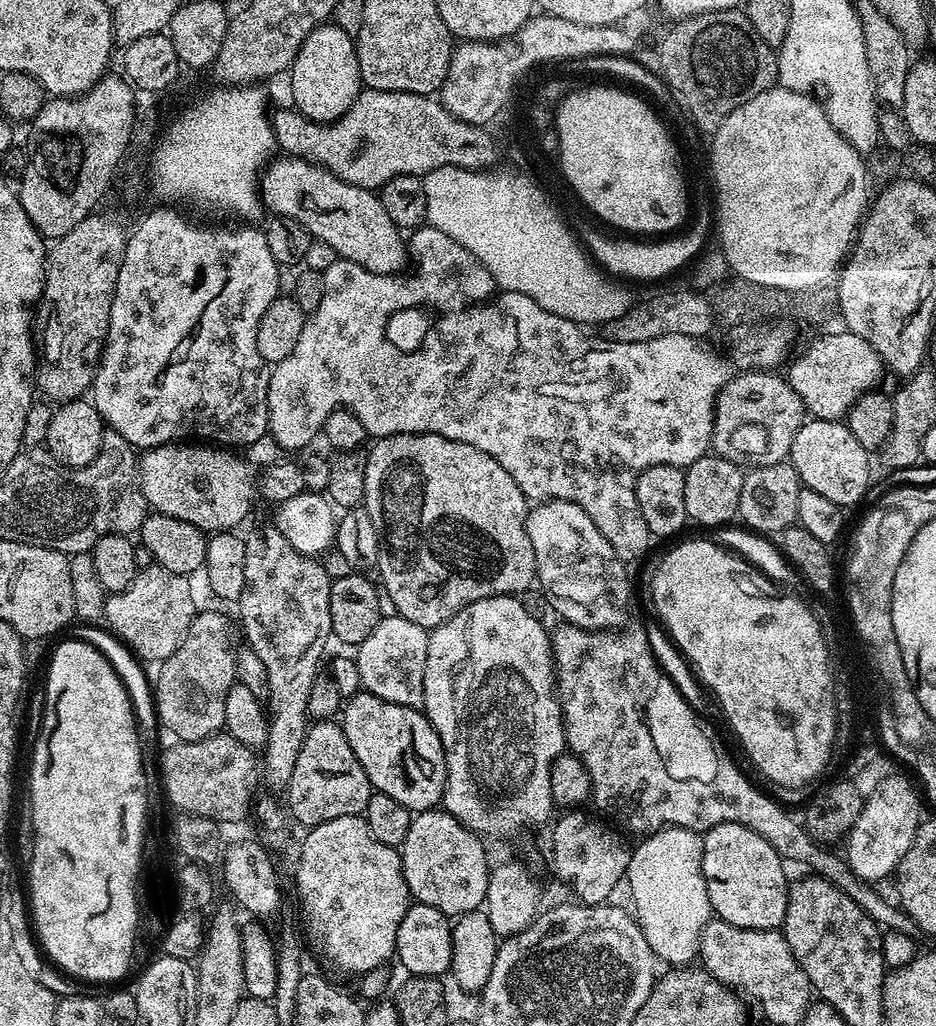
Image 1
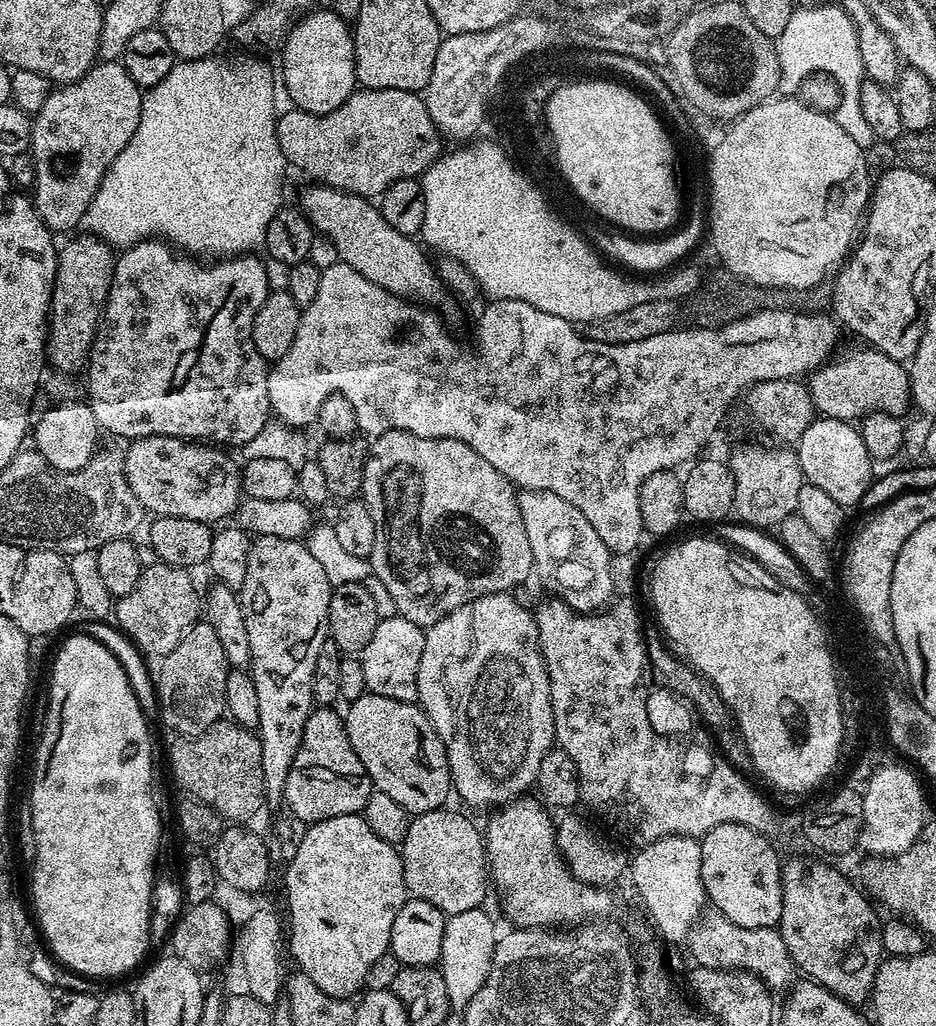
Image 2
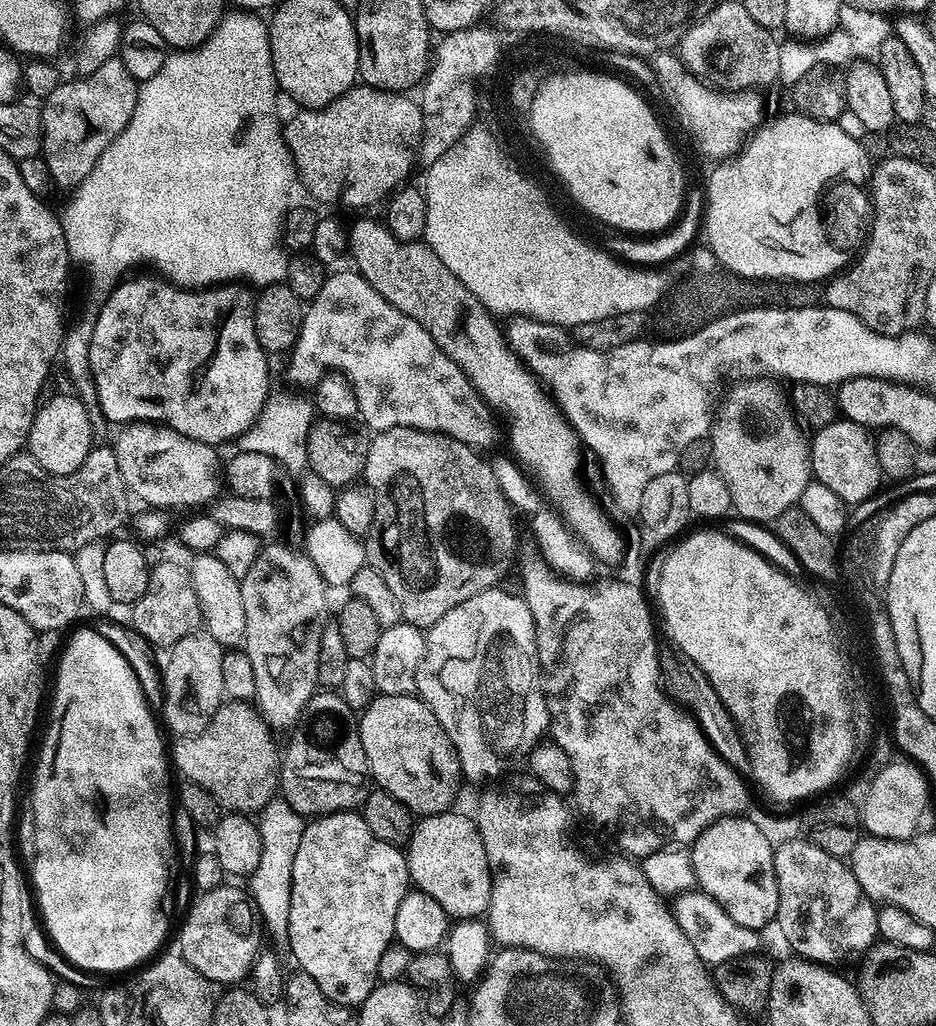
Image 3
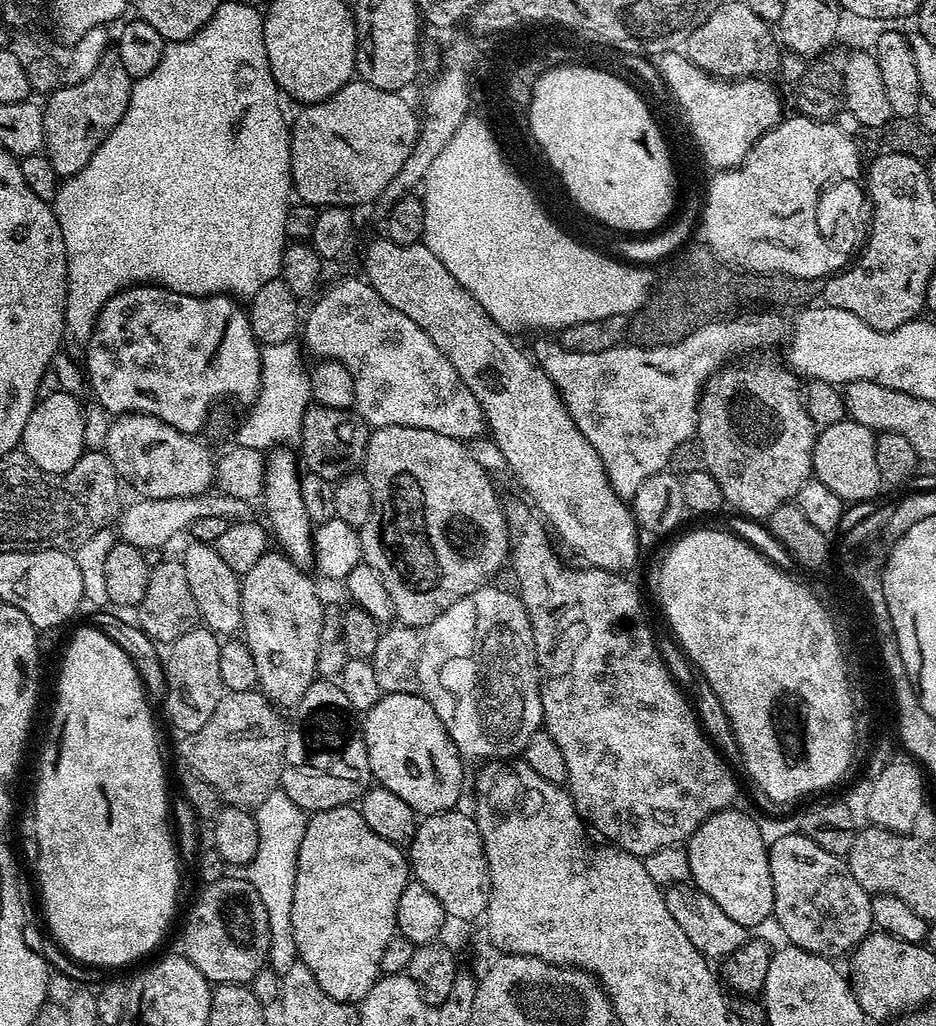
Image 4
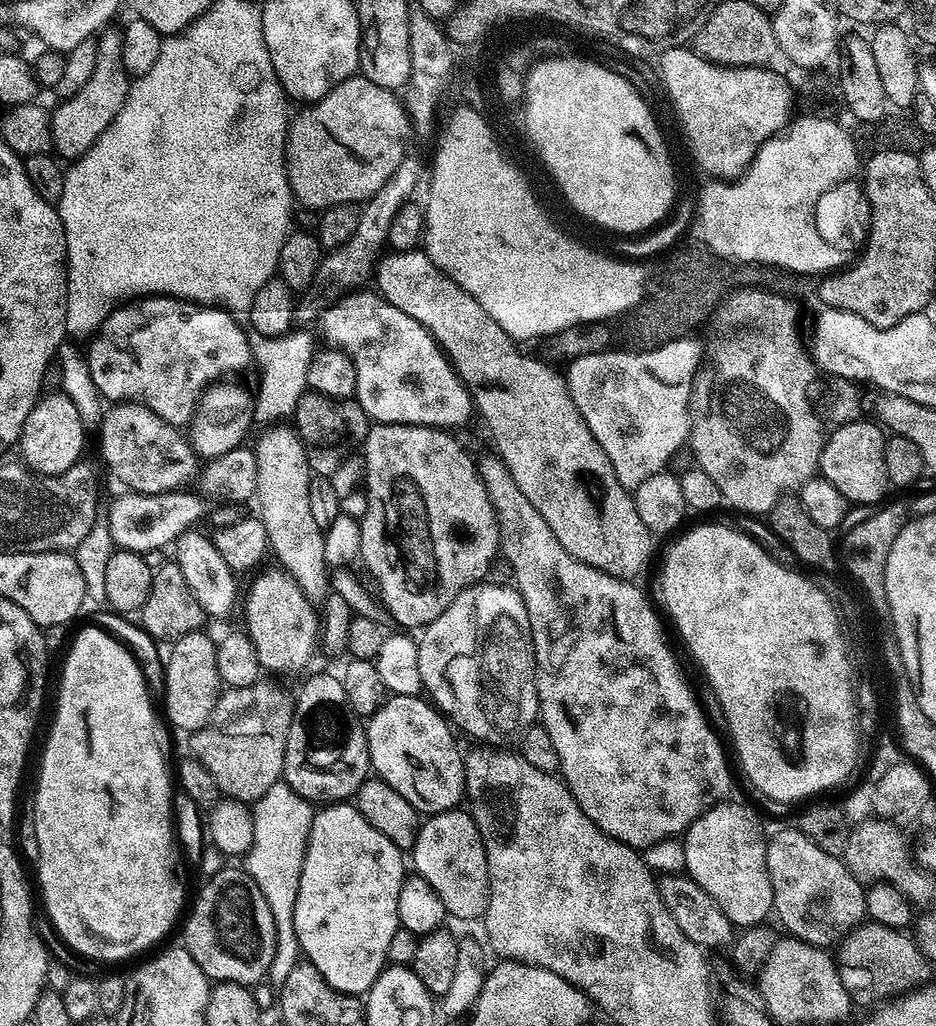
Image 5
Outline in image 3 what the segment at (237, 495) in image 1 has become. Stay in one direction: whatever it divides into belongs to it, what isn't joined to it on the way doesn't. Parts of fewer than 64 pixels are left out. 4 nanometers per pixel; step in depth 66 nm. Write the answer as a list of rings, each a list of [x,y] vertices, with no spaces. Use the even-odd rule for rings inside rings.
[[[137,422],[134,424],[130,424],[119,429],[120,432],[116,436],[116,441],[114,441],[114,447],[116,450],[116,457],[118,458],[118,470],[122,474],[122,478],[124,479],[124,485],[128,488],[129,493],[133,497],[136,496],[140,500],[145,500],[146,503],[149,504],[149,509],[152,510],[169,510],[168,508],[194,508],[190,510],[200,510],[203,504],[211,505],[213,501],[217,499],[221,495],[222,492],[222,460],[220,464],[220,460],[216,457],[217,449],[213,447],[211,444],[207,444],[206,442],[198,442],[194,438],[186,438],[182,434],[178,434],[178,430],[174,430],[173,428],[168,428],[164,424],[157,424],[155,422]]]

